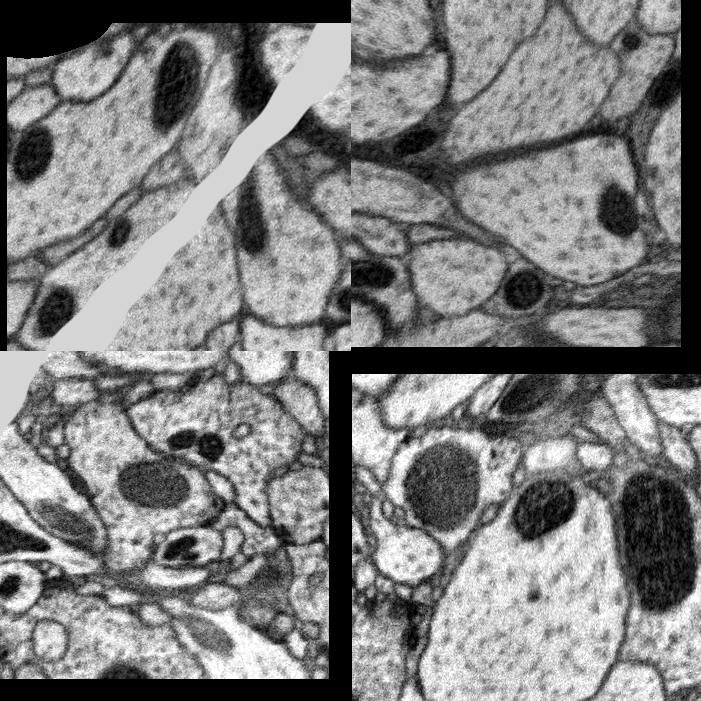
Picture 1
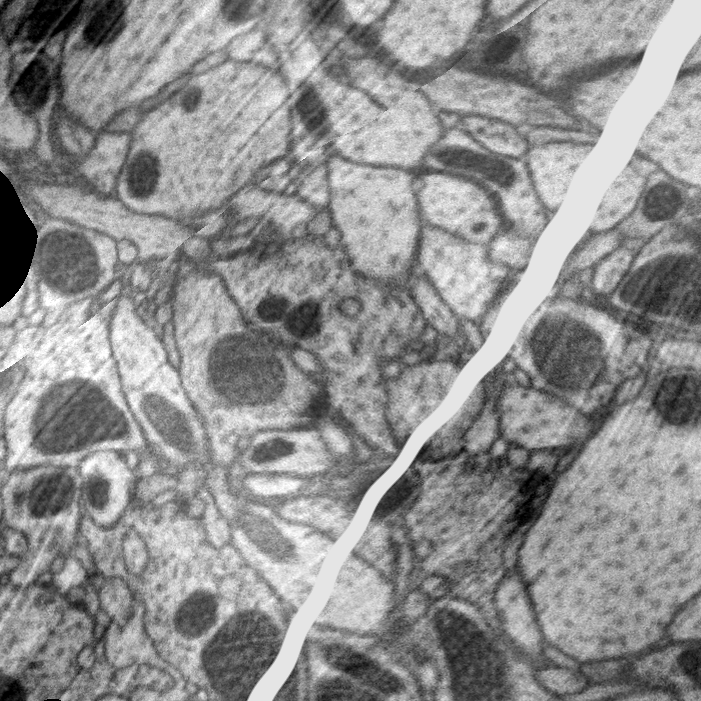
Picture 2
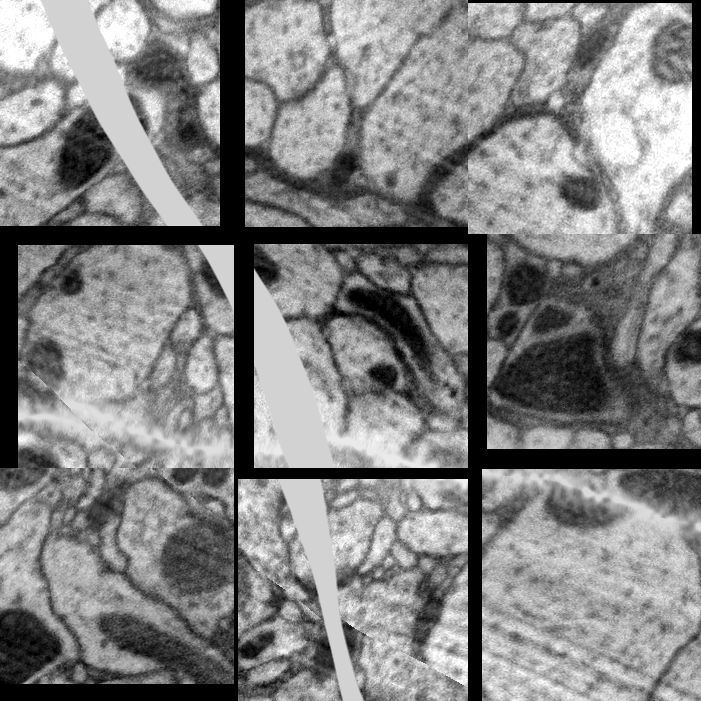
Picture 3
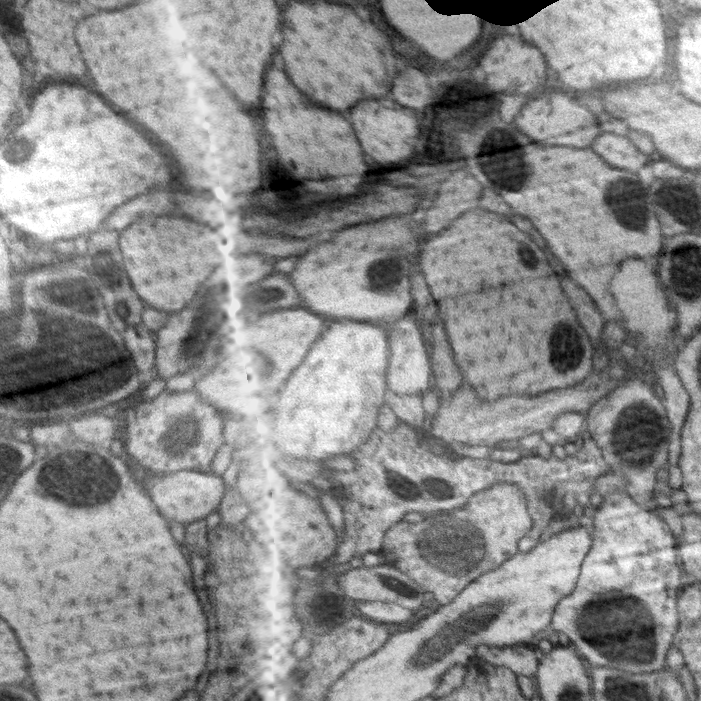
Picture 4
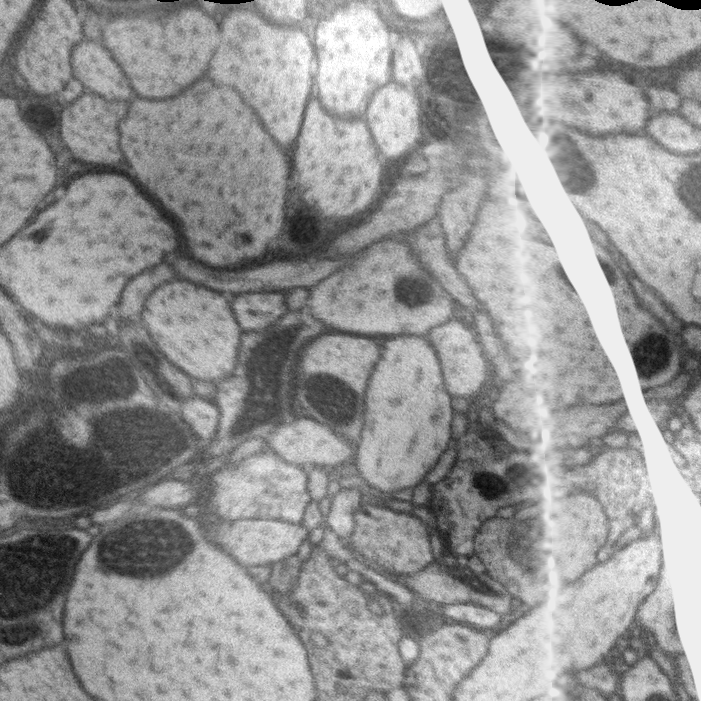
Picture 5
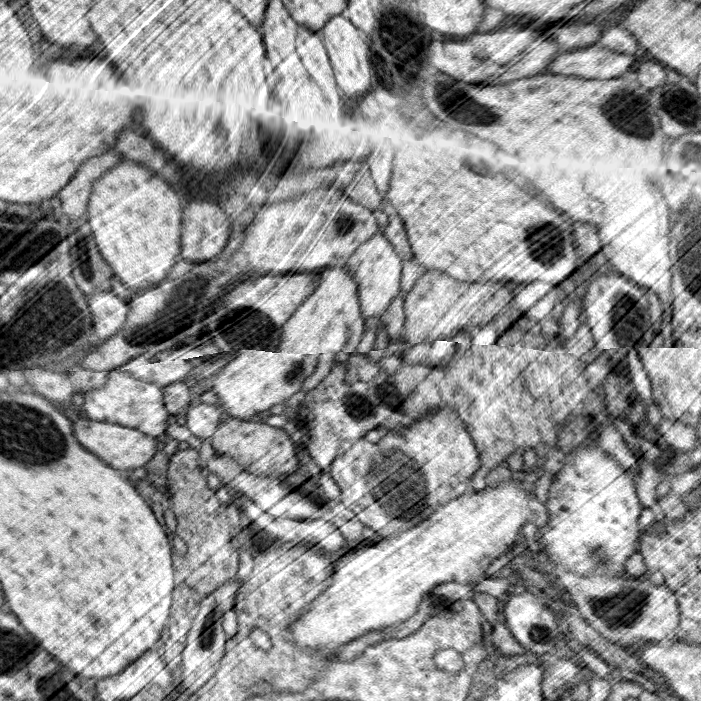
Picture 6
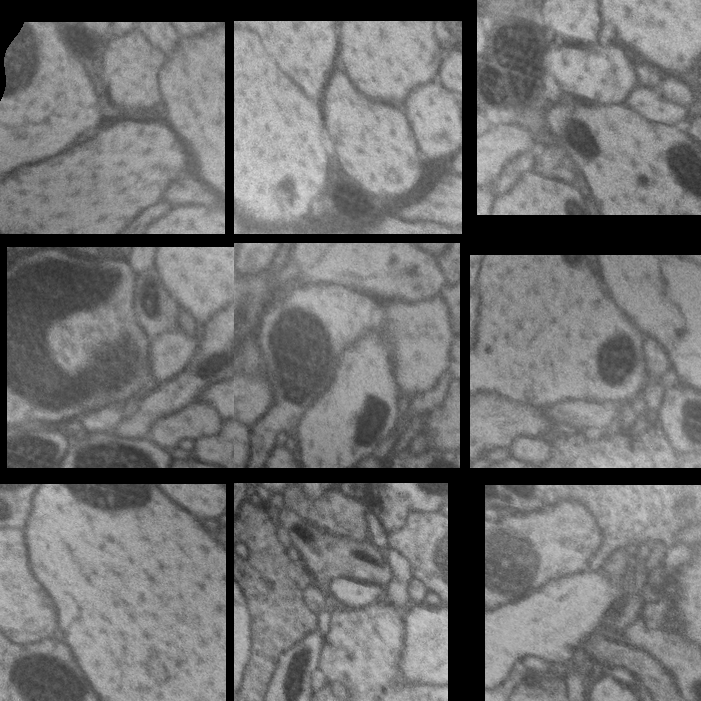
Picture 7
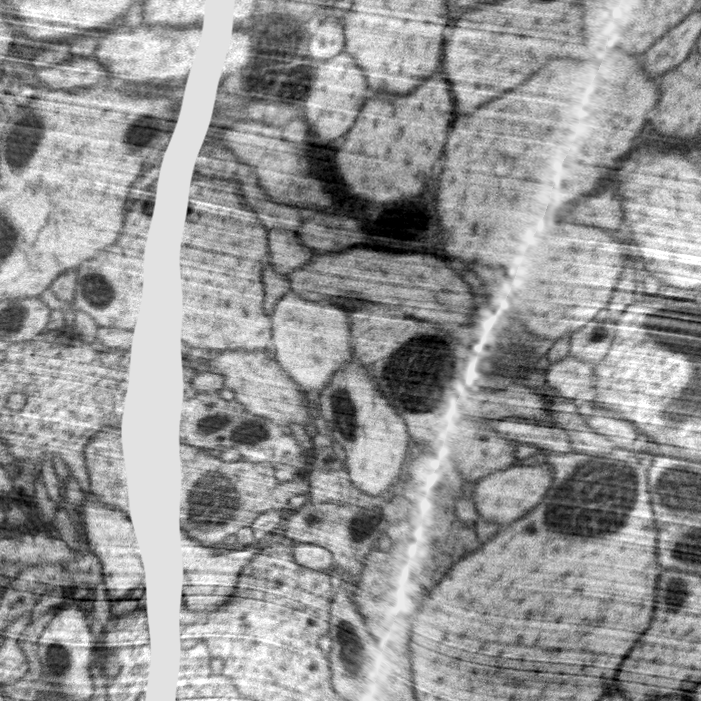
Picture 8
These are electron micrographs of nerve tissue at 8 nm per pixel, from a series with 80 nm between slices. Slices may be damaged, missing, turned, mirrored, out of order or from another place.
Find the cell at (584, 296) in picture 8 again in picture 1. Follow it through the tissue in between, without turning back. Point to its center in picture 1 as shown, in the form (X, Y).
(459, 275)

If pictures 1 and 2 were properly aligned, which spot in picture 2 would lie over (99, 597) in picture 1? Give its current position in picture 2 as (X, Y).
(178, 506)

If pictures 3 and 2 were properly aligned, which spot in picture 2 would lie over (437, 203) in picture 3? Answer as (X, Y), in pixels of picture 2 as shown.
(587, 107)

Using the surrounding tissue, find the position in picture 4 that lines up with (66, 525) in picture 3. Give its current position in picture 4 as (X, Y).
(578, 511)

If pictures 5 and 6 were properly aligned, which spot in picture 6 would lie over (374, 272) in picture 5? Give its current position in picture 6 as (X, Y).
(319, 201)

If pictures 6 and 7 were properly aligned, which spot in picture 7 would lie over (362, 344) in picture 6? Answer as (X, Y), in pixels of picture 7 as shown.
(406, 409)

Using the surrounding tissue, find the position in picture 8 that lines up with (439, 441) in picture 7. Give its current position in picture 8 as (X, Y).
(269, 407)

